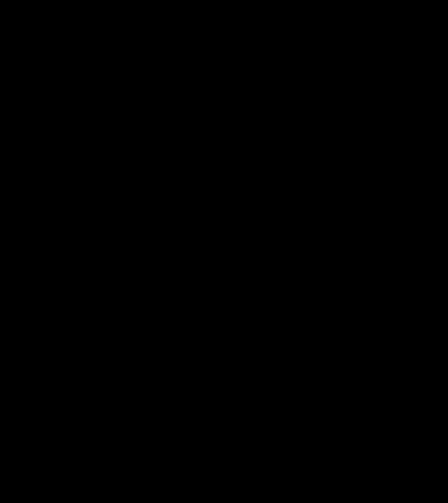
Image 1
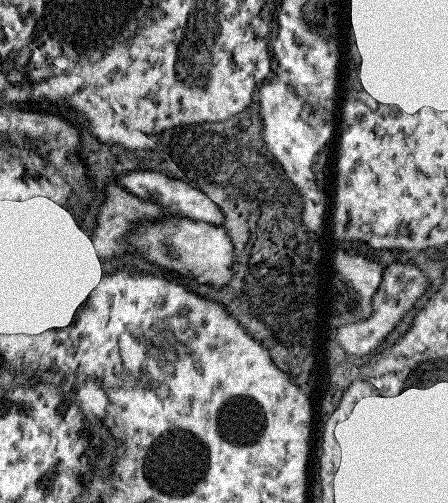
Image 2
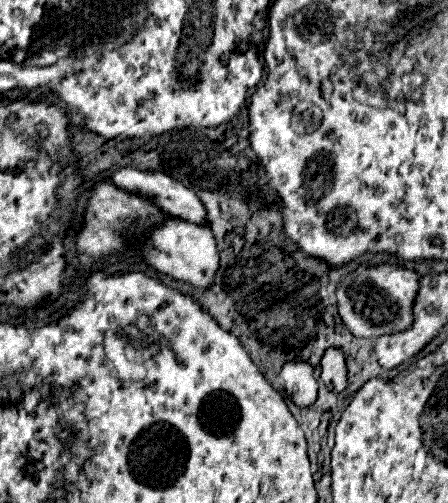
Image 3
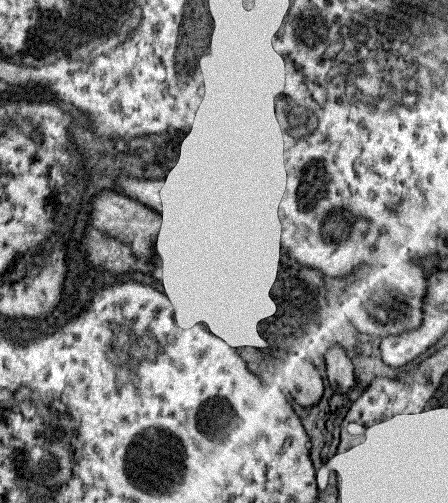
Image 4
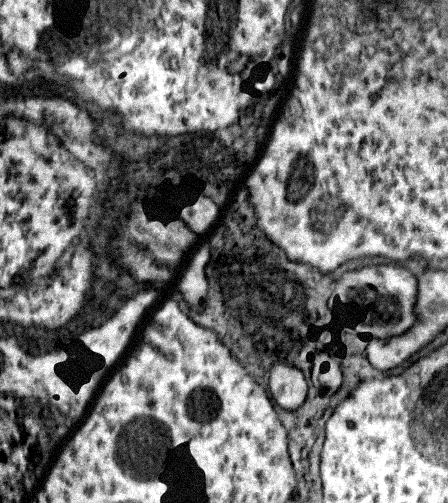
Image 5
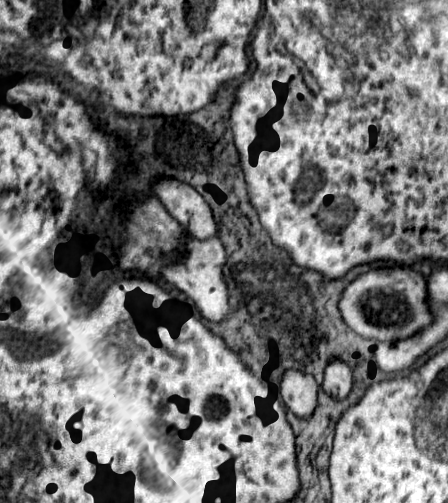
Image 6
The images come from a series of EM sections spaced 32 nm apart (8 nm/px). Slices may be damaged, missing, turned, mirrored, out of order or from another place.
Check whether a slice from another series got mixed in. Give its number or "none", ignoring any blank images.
none

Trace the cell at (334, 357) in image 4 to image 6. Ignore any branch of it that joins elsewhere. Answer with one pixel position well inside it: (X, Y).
(338, 382)

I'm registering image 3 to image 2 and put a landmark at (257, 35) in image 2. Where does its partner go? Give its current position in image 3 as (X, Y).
(250, 42)

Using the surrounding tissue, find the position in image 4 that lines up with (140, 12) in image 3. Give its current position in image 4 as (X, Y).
(136, 16)

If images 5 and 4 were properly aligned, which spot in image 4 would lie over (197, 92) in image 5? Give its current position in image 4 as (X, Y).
(175, 87)

